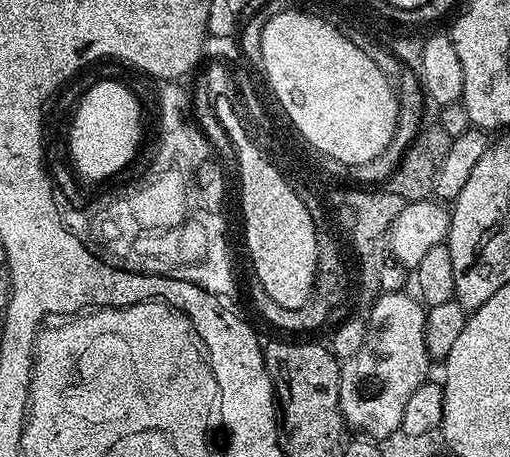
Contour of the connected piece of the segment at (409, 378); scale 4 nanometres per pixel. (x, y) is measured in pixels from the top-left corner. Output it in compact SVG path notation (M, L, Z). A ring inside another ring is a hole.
M408 291L382 292L368 309L369 316L365 320L365 341L350 360L341 364L341 381L339 382L339 398L341 399L341 417L350 429L358 428L358 433L368 434L374 441L384 441L384 436L401 432L403 410L411 394L419 390L419 386L430 379L429 351L425 341L425 313L420 299L408 296Z

